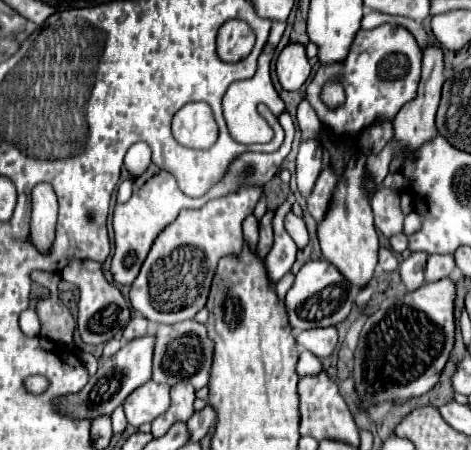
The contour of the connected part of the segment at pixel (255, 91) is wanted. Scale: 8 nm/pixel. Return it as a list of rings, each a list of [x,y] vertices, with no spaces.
[[[273,24],[271,26],[271,34],[269,34],[269,40],[259,56],[259,68],[257,68],[257,74],[251,78],[251,80],[245,80],[245,82],[239,82],[239,84],[231,84],[231,88],[227,90],[227,96],[223,100],[223,112],[225,112],[225,120],[227,120],[227,126],[231,130],[231,136],[237,140],[237,142],[267,142],[271,140],[273,132],[269,128],[269,124],[259,116],[257,111],[257,104],[263,102],[269,106],[269,110],[279,116],[285,112],[285,104],[283,100],[279,98],[277,90],[273,88],[273,82],[271,82],[271,76],[269,76],[269,64],[271,64],[271,58],[273,58],[273,52],[283,36],[283,30],[285,30],[285,24]]]

